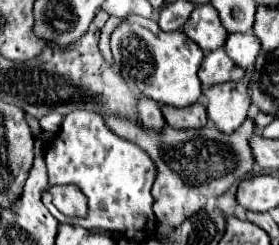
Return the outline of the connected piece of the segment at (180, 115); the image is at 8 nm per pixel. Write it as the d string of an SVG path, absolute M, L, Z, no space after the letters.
M195 102L187 108L163 106L161 112L163 112L167 124L175 126L175 128L203 128L207 124L207 110L201 102Z

